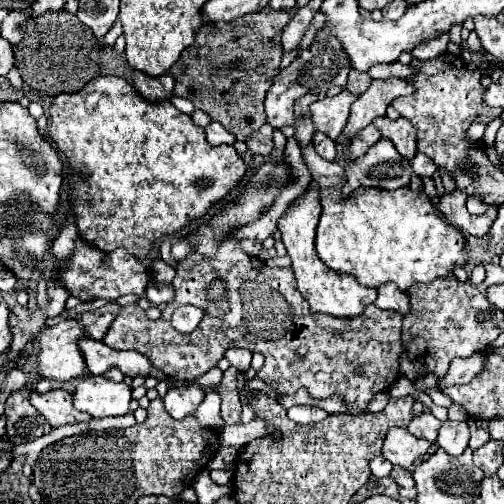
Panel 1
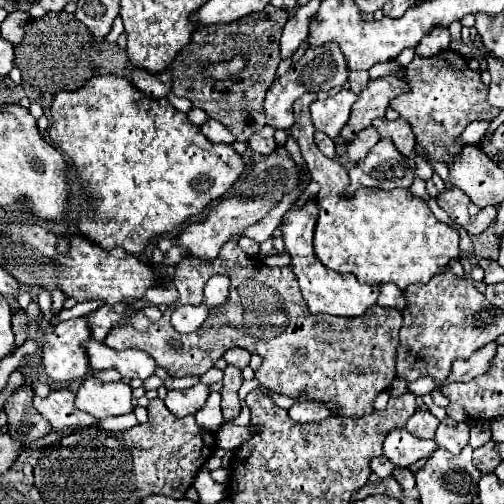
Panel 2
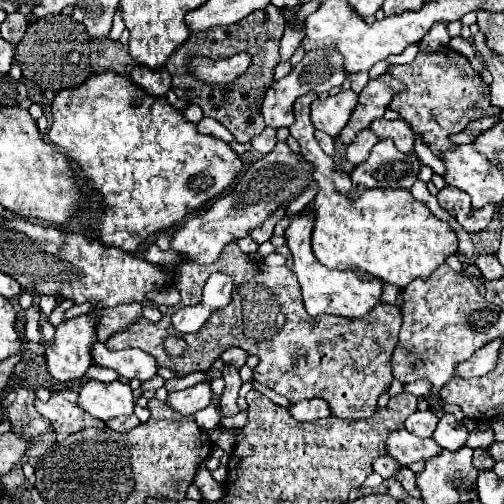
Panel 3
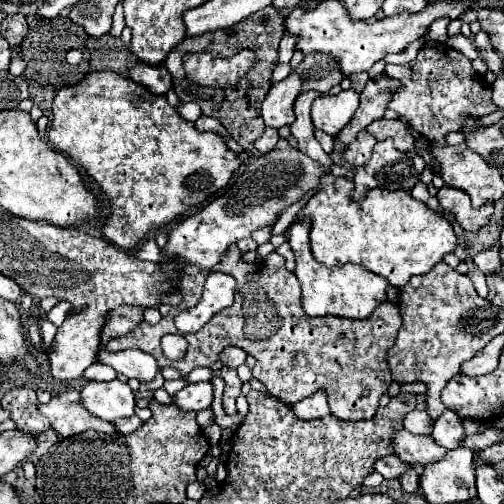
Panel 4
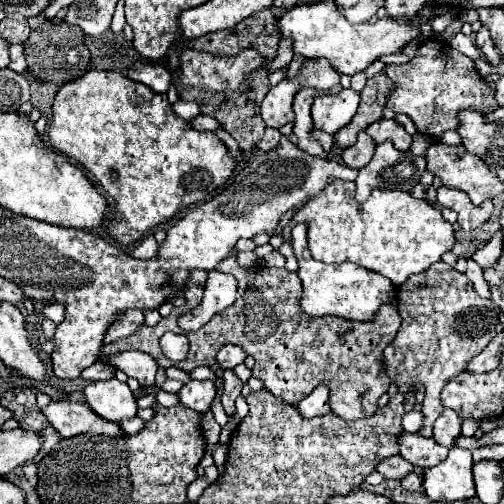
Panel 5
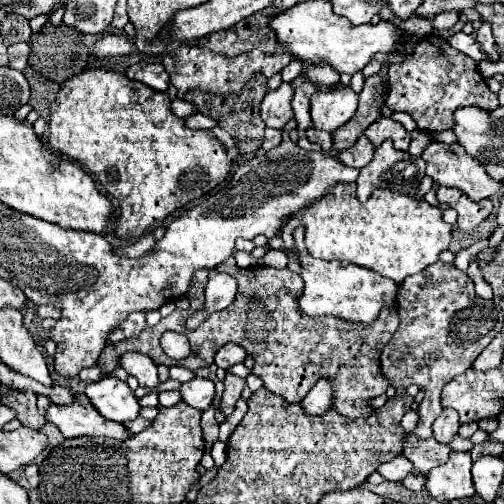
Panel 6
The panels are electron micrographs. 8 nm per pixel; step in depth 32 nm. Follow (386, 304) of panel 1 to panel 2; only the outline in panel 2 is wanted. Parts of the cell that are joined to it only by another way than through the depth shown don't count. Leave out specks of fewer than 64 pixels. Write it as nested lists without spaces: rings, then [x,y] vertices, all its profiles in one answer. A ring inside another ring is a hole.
[[[382,284],[380,286],[380,296],[378,296],[376,304],[382,306],[382,308],[396,308],[400,312],[406,310],[404,292],[396,284]]]

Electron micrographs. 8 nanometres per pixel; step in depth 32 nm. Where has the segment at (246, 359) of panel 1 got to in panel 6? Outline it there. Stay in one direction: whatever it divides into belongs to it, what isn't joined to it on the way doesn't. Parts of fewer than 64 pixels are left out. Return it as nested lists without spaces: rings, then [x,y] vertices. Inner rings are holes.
[[[226,344],[216,352],[216,364],[218,368],[224,368],[224,370],[232,368],[234,364],[244,362],[244,358],[246,358],[246,352],[238,344]]]

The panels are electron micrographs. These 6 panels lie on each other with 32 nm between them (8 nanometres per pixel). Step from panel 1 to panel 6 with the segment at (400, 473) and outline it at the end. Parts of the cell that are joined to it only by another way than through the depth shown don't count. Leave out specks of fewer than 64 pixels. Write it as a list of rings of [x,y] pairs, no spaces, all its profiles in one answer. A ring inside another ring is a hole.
[[[410,474],[402,484],[404,484],[408,490],[424,490],[426,476],[424,476],[424,474]]]

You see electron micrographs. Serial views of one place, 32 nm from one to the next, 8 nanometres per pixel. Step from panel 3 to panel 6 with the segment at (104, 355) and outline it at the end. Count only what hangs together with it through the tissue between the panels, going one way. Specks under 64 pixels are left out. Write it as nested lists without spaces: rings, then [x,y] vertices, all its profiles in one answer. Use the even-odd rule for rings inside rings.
[[[126,352],[126,354],[122,354],[122,358],[118,360],[118,364],[120,364],[130,376],[134,376],[144,390],[148,390],[148,392],[150,392],[150,390],[156,390],[156,386],[158,386],[156,362],[150,360],[146,354]]]

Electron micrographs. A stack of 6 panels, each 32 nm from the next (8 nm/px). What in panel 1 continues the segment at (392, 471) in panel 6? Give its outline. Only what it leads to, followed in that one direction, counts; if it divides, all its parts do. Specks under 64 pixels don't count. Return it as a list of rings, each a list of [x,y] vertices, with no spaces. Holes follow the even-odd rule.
[[[376,456],[372,462],[370,462],[370,470],[376,478],[384,478],[390,474],[392,470],[392,464],[388,464],[388,460],[384,460],[382,456]]]

